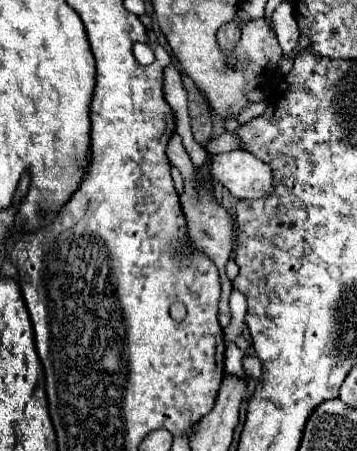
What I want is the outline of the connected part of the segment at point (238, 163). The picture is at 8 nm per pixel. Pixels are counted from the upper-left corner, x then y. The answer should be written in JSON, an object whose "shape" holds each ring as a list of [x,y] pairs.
{"shape":[[[249,151],[215,155],[211,175],[237,199],[265,199],[273,193],[273,169]]]}

